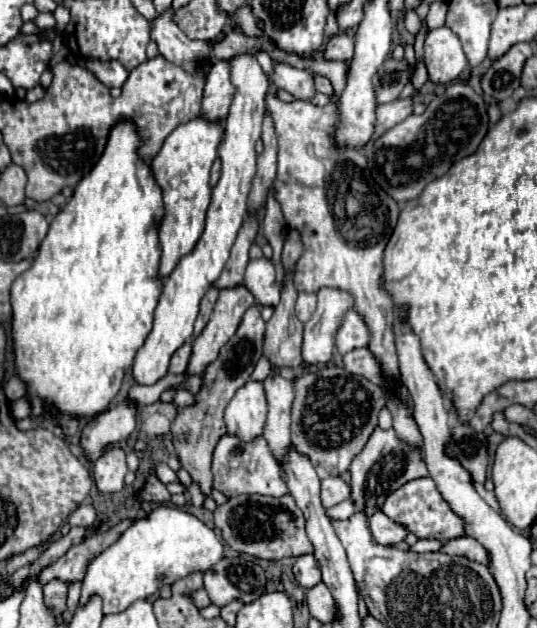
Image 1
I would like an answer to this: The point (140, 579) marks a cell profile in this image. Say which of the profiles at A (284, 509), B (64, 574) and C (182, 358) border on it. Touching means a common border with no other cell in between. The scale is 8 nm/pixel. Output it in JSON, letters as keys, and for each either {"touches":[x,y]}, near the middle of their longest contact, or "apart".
{"A":{"touches":[220,539]},"B":{"touches":[106,549]},"C":"apart"}

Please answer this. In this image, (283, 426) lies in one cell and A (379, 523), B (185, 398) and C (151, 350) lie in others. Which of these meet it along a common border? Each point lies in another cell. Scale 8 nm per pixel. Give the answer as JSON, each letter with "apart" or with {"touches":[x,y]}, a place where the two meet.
{"A":"apart","B":"apart","C":"apart"}

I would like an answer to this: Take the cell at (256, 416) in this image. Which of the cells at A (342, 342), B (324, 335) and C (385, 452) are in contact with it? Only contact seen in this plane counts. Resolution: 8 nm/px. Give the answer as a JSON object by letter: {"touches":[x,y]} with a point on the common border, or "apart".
{"A":"apart","B":"apart","C":"apart"}

